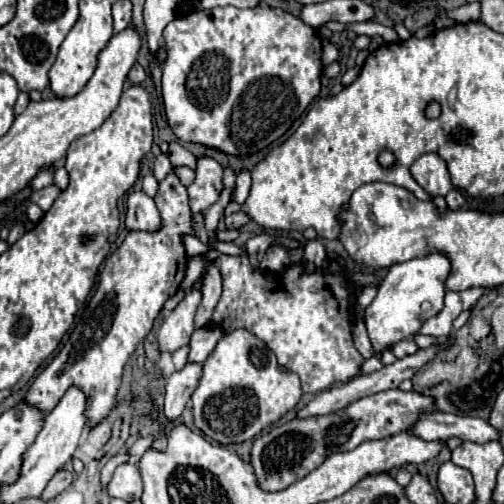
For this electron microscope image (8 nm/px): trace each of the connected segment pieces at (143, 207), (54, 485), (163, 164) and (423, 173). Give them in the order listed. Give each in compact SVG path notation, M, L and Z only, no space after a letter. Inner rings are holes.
M142 190L132 192L128 196L128 208L126 208L126 228L128 230L146 230L146 232L158 232L162 228L160 212L150 196L146 196Z
M58 470L56 476L46 484L44 492L42 492L42 500L48 502L52 498L56 498L60 492L64 492L68 486L72 484L72 474L68 470Z
M160 154L156 158L156 162L154 162L154 178L160 182L160 180L164 180L170 174L170 170L172 170L172 164L170 164L168 156L166 154Z
M438 154L420 156L410 168L414 180L430 194L430 196L446 196L452 188L450 174L446 170L444 160Z

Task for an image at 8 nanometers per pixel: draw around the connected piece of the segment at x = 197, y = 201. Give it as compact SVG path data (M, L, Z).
M208 156L196 160L196 180L188 186L192 214L206 212L220 196L222 190L222 166Z

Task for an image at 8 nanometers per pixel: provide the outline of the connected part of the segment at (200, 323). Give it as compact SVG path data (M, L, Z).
M210 266L206 270L206 278L204 278L204 284L200 290L202 290L202 302L196 312L196 328L204 328L206 324L210 324L212 312L222 294L222 278L220 278L220 272L216 270L216 266Z

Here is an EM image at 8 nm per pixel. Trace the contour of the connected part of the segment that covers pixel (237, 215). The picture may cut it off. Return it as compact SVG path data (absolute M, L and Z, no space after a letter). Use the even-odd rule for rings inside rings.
M234 212L234 214L226 216L226 228L228 230L232 230L232 228L238 230L238 228L242 228L248 222L250 222L250 216L246 212Z

